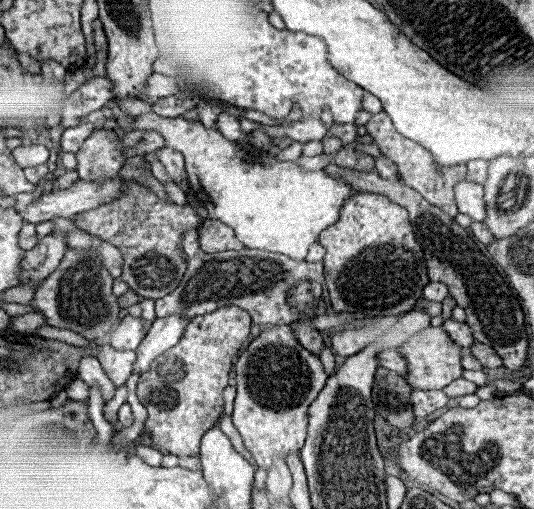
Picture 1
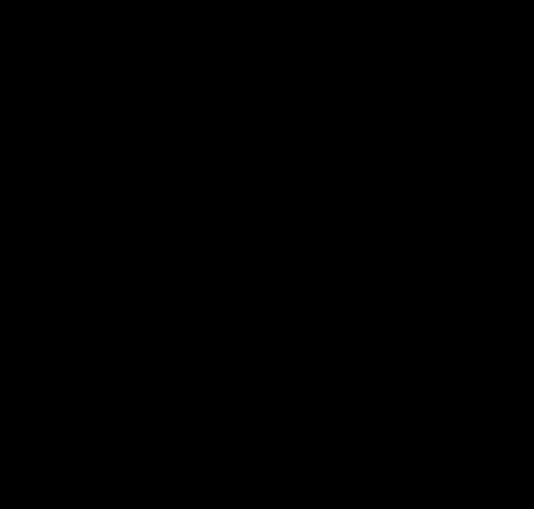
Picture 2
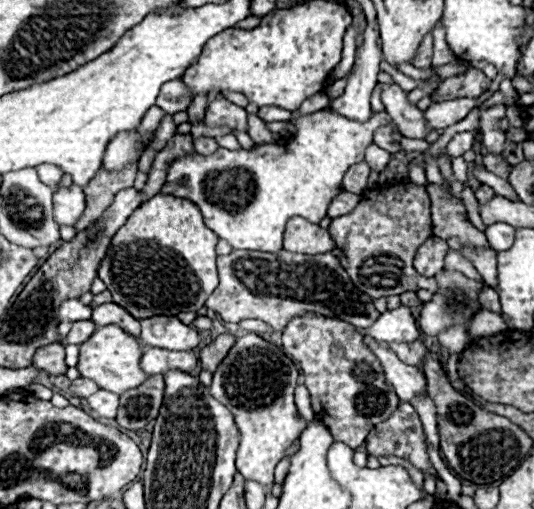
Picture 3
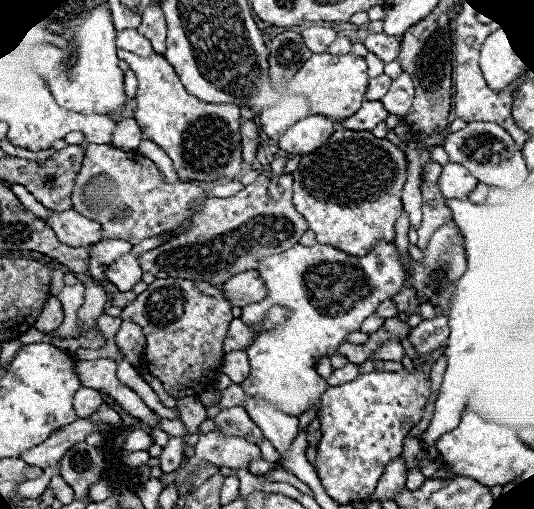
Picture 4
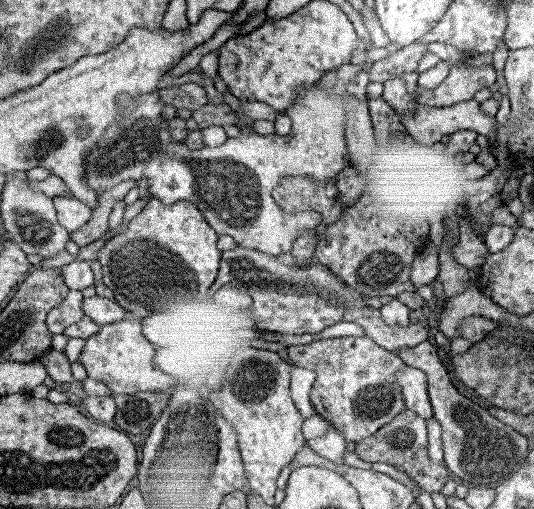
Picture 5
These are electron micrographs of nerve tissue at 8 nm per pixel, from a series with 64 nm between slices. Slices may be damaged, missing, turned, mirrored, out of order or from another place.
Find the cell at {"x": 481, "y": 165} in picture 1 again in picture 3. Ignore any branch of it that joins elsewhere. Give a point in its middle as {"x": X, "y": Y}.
{"x": 51, "y": 175}

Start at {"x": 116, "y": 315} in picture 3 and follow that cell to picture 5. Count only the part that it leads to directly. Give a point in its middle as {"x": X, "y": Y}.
{"x": 104, "y": 311}

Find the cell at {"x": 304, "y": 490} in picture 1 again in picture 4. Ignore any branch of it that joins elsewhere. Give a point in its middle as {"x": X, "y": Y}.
{"x": 152, "y": 26}

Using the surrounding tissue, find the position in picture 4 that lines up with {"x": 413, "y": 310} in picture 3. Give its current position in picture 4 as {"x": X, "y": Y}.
{"x": 115, "y": 291}

